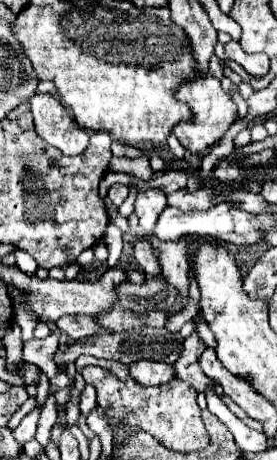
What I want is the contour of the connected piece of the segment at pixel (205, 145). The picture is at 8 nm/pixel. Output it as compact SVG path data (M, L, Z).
M203 77L191 83L183 83L177 87L175 97L183 103L187 103L191 107L191 111L195 113L193 123L179 123L173 129L173 135L179 139L179 143L189 151L189 153L205 153L209 147L213 147L223 135L225 131L237 121L237 105L233 103L233 99L221 89L219 79L215 77Z

